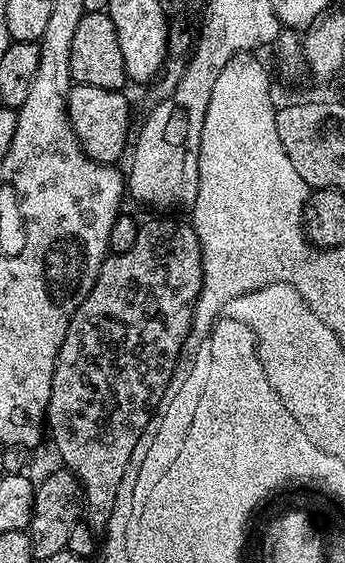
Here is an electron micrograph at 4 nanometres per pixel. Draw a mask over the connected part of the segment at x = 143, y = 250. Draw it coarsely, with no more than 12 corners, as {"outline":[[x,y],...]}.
{"outline":[[192,222],[110,254],[51,377],[47,435],[104,532],[192,329]]}

